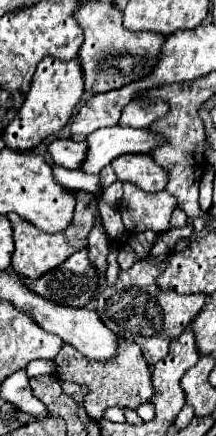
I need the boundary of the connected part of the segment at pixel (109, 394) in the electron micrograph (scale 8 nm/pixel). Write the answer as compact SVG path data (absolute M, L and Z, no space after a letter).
M117 338L117 356L107 362L95 362L83 356L79 351L73 349L69 344L62 346L60 352L53 360L57 366L56 373L60 380L75 382L75 384L87 384L89 394L85 396L85 410L93 420L101 420L103 412L107 408L118 406L137 410L139 404L151 402L151 396L155 392L151 384L151 372L149 364L145 362L141 348L137 344Z

